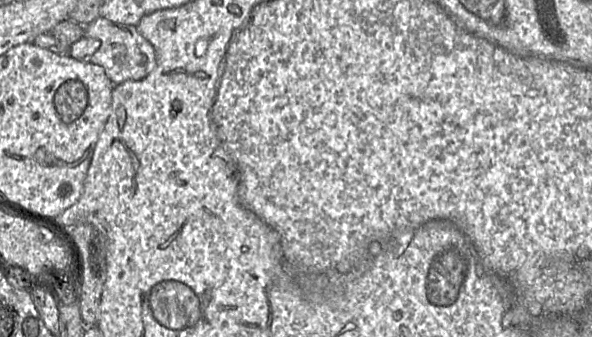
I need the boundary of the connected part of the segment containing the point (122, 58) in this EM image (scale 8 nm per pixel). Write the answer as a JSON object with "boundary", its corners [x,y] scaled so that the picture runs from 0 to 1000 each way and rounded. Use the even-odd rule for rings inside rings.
{"boundary":[[[166,50],[152,71],[142,74],[140,110],[160,113],[171,125],[167,145],[155,163],[150,184],[171,196],[193,252],[221,237],[238,237],[264,199],[260,139],[226,74],[206,74]]]}

